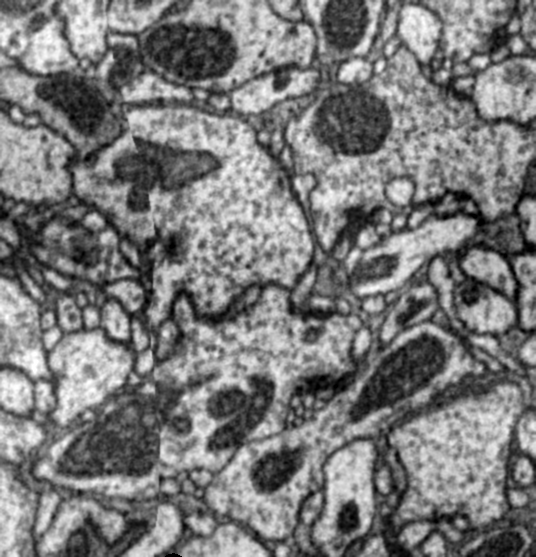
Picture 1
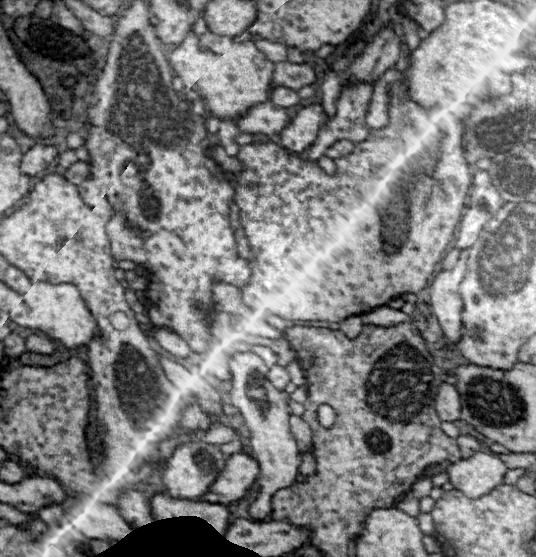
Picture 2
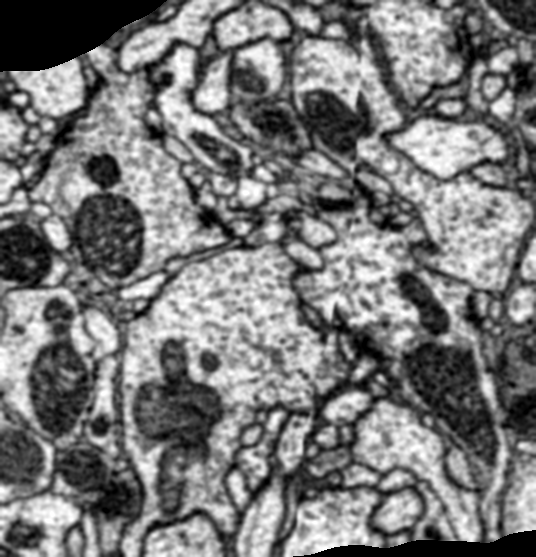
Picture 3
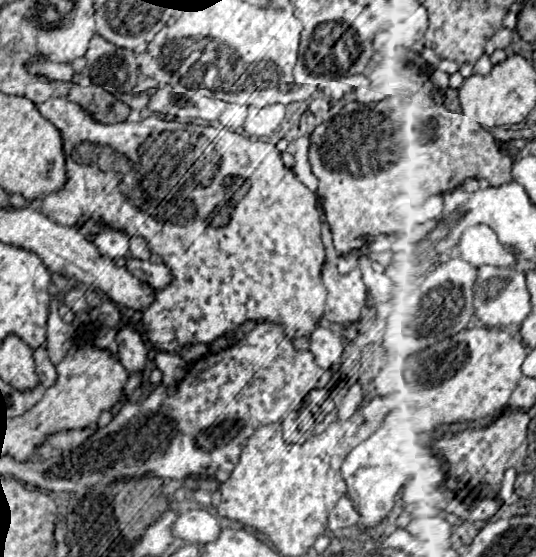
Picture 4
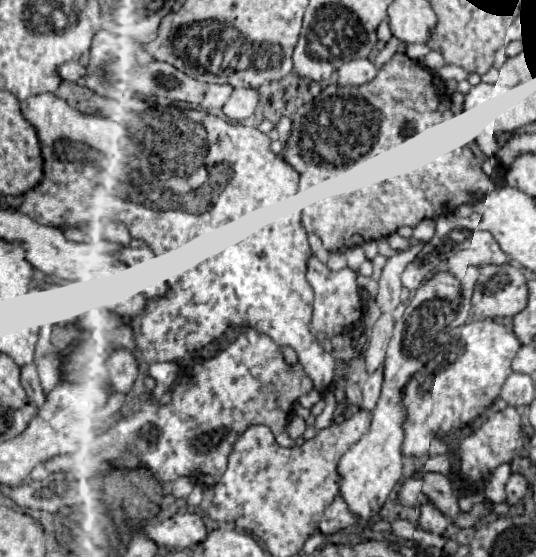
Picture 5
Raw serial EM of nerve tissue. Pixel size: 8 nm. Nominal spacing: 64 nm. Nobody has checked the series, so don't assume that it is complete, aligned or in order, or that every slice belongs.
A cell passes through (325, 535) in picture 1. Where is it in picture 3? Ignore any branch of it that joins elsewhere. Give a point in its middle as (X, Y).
(441, 147)

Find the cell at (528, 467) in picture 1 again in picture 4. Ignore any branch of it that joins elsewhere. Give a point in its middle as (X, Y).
(525, 482)

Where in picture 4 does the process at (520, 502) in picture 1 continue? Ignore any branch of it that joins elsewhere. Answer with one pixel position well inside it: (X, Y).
(507, 494)

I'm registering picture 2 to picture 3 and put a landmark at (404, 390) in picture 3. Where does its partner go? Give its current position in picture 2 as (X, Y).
(197, 109)

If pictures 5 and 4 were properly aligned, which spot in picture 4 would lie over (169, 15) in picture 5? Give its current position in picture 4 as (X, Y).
(164, 30)

